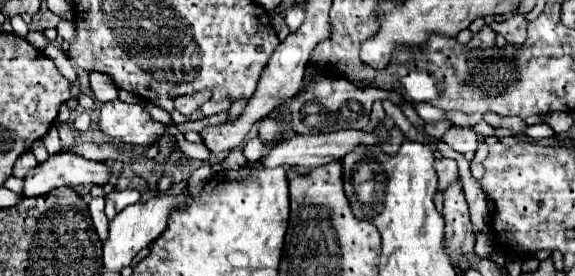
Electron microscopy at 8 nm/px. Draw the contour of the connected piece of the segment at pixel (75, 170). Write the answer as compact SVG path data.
M54 154L46 162L38 164L24 178L24 196L42 196L60 186L86 186L106 184L110 180L108 166L104 162L84 160L82 156Z

